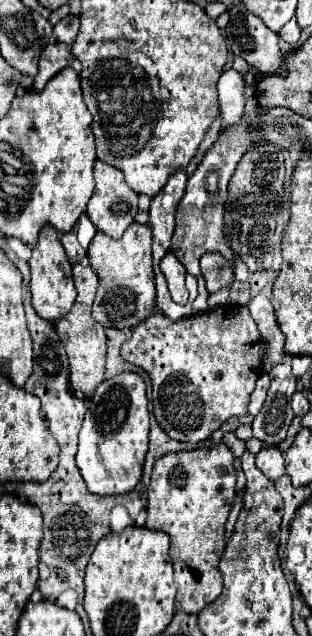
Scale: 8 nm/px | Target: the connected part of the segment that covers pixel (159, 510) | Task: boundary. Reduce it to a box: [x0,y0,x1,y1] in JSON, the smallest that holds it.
[145,442,235,614]

